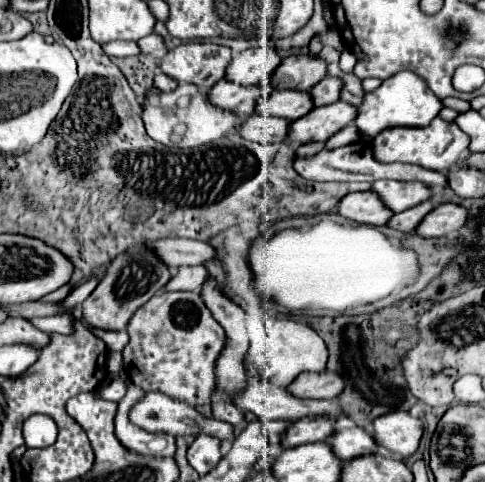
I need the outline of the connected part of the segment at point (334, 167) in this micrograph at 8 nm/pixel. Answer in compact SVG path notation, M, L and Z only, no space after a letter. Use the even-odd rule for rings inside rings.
M354 142L354 144L348 144L348 146L342 146L342 148L334 148L334 150L328 150L324 148L322 152L318 152L316 156L306 156L306 158L300 158L296 156L294 160L294 170L306 178L306 180L314 180L314 182L358 182L358 180L366 180L366 182L376 182L376 180L382 180L382 178L390 178L390 180L418 180L418 182L424 182L428 184L430 188L434 186L440 186L440 188L446 188L448 182L446 182L446 176L442 172L436 172L436 170L426 170L422 166L414 166L414 164L402 164L402 162L394 162L394 164L382 164L382 162L376 162L374 156L372 156L372 146L370 142Z

